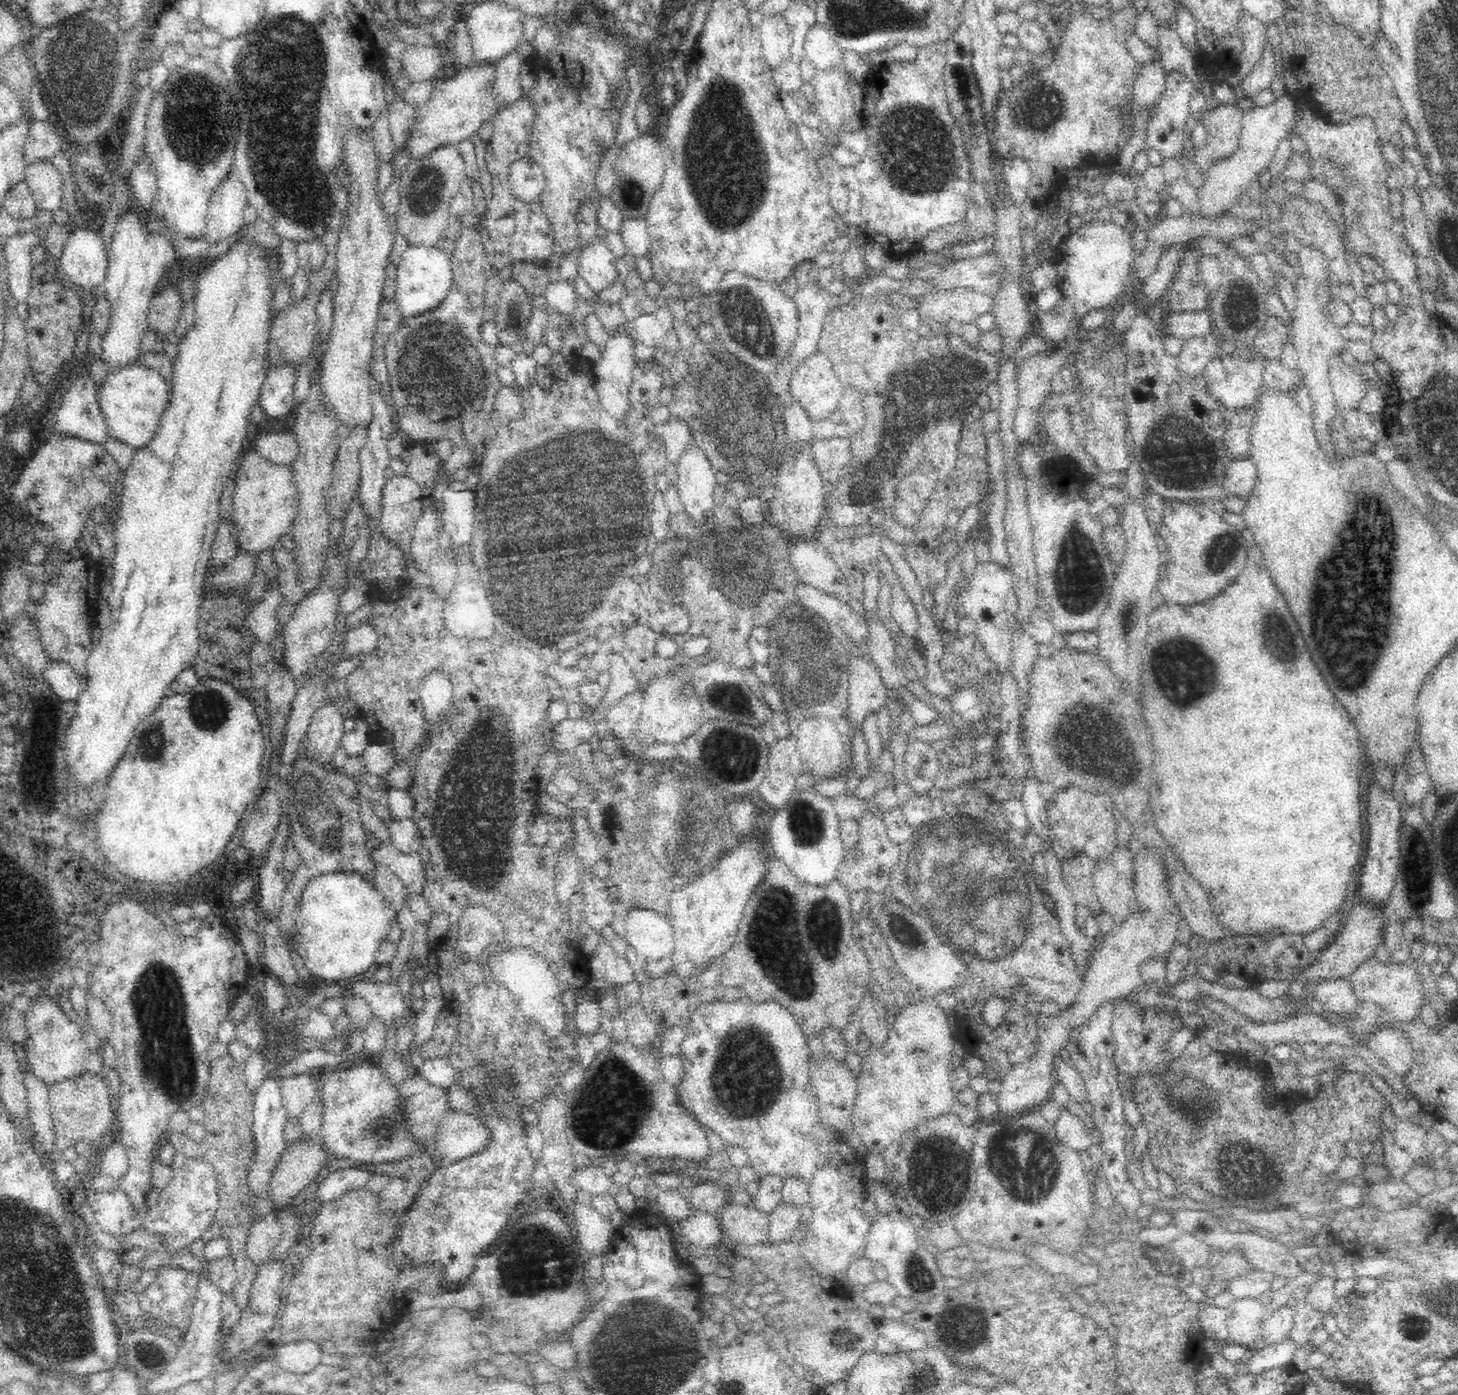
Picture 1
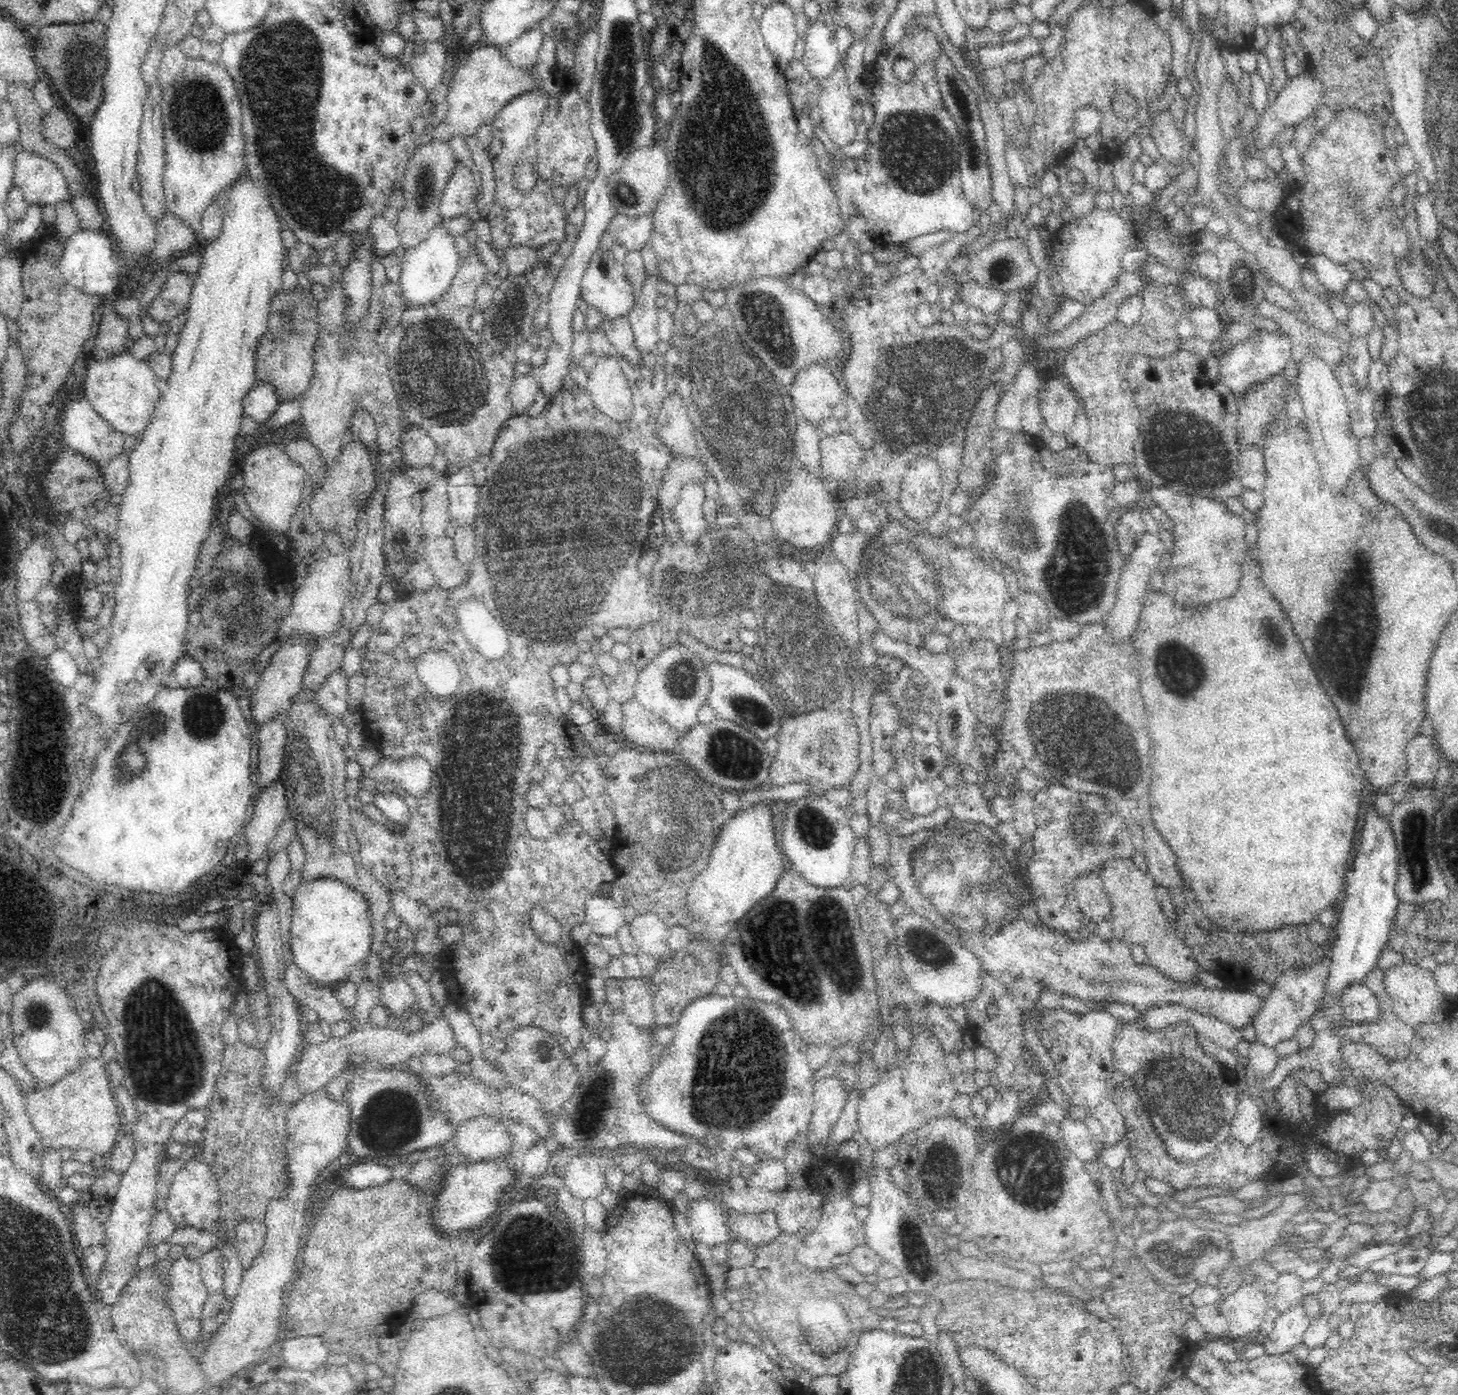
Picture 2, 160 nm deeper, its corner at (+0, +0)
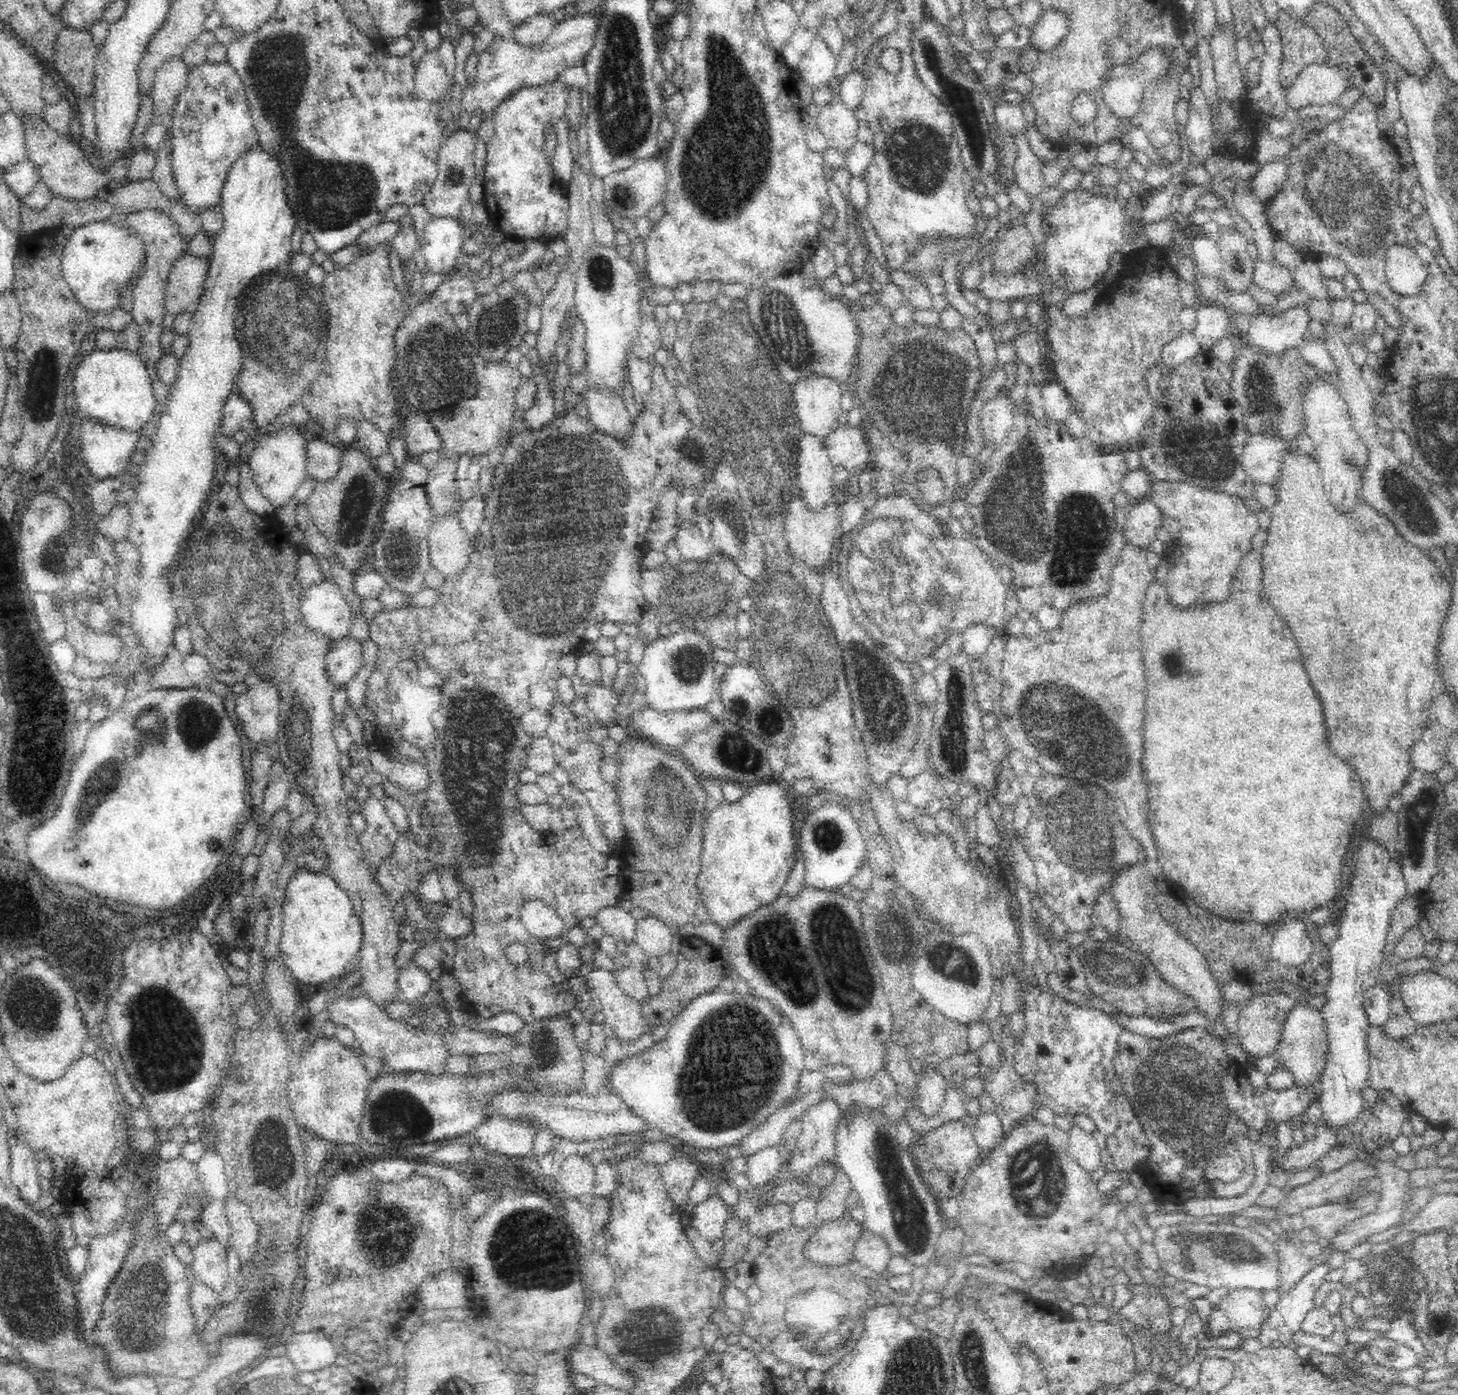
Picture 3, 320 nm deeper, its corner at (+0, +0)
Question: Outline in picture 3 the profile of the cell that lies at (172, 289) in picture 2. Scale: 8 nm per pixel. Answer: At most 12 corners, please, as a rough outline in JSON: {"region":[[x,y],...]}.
{"region":[[186,254],[169,270],[164,312],[194,311],[208,257]]}

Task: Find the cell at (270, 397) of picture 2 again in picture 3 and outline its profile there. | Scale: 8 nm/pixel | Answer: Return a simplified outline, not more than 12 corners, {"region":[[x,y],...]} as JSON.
{"region":[[238,393],[223,411],[224,436],[254,425],[253,405]]}

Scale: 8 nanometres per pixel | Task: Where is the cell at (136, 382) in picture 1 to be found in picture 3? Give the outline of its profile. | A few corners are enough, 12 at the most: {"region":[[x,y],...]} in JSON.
{"region":[[94,349],[77,364],[78,409],[137,432],[157,413],[140,354]]}

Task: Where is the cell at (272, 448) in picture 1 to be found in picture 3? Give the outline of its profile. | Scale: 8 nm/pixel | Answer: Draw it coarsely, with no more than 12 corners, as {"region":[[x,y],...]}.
{"region":[[306,443],[307,478],[332,478],[340,468],[340,448]]}

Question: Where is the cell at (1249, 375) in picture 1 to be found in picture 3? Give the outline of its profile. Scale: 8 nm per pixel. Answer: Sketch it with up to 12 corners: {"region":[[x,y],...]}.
{"region":[[1301,305],[1252,318],[1239,345],[1281,357],[1312,318]]}

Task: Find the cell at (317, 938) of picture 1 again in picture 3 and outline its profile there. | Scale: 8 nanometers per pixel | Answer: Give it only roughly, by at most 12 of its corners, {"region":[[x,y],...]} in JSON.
{"region":[[301,866],[282,903],[282,965],[332,983],[363,925],[325,872]]}

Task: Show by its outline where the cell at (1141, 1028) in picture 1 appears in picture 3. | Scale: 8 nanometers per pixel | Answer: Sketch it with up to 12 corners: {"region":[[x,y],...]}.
{"region":[[1202,1028],[1120,1031],[1113,1067],[1152,1147],[1155,1200],[1214,1197],[1201,1175],[1274,1104],[1318,1084],[1249,1082]]}

